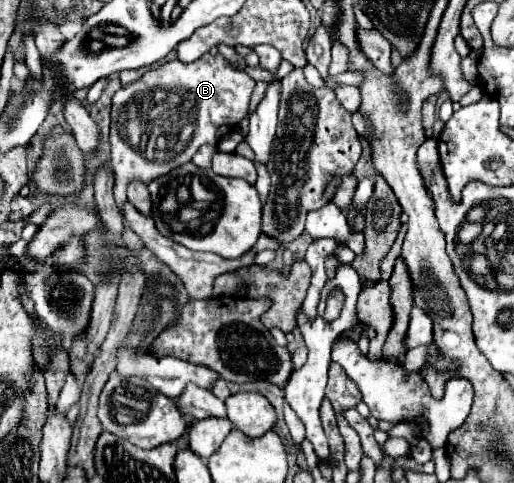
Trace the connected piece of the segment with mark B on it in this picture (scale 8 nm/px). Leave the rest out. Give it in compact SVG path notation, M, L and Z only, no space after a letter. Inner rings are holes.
M211 53L193 63L181 63L177 59L167 61L145 73L139 81L121 87L113 95L109 133L111 167L115 171L113 194L118 209L121 210L127 201L127 185L133 179L149 185L161 175L167 175L169 171L191 161L201 145L217 145L225 133L233 131L233 127L237 127L249 111L253 87L253 79L245 71L233 69L221 55ZM159 109L165 113L171 109L171 125L177 129L169 151L157 149L157 137L165 133L161 125L167 125L167 115L159 115Z

